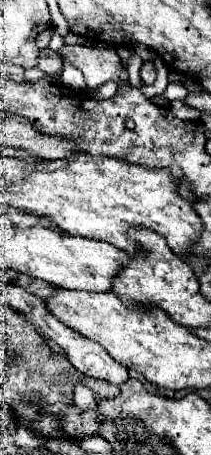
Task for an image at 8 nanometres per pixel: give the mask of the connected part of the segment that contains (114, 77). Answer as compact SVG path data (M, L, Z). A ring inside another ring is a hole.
M109 43L97 45L97 47L85 47L85 45L63 45L59 51L61 57L67 57L69 63L73 63L81 73L85 75L87 87L95 89L107 81L115 83L129 83L127 69L117 55L115 47Z

